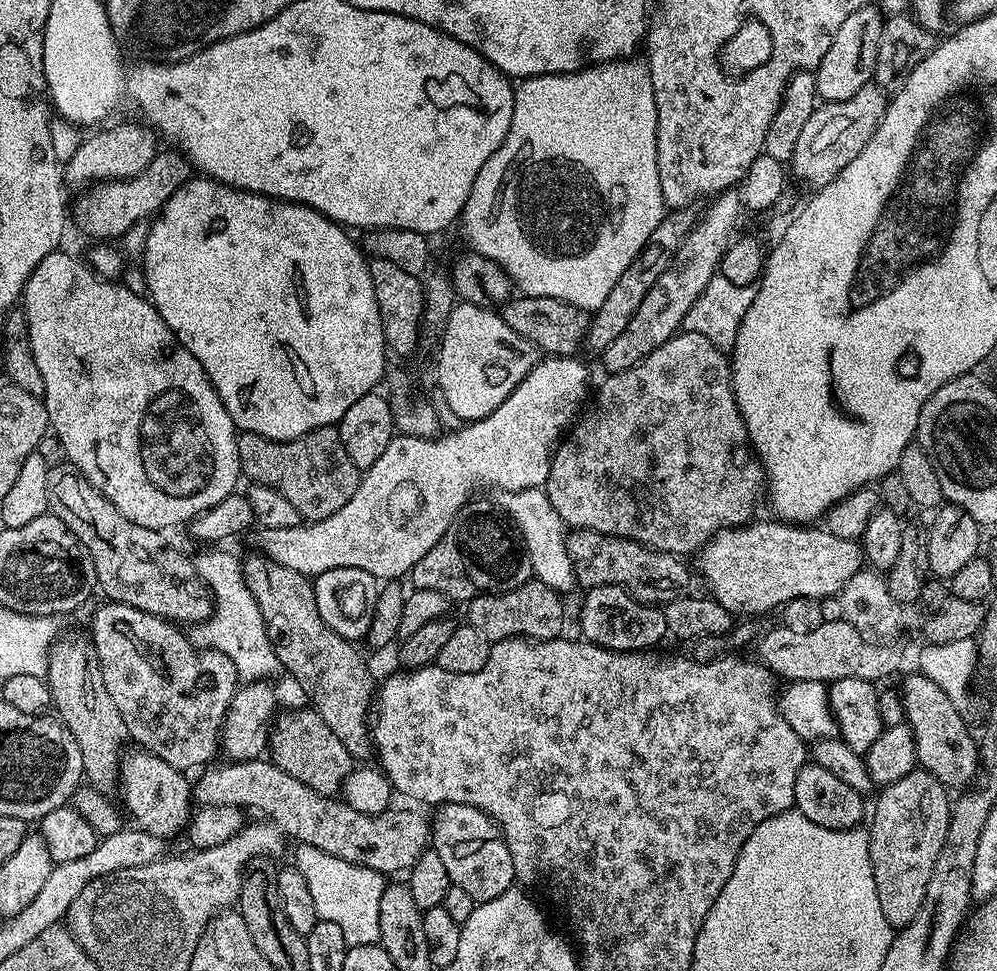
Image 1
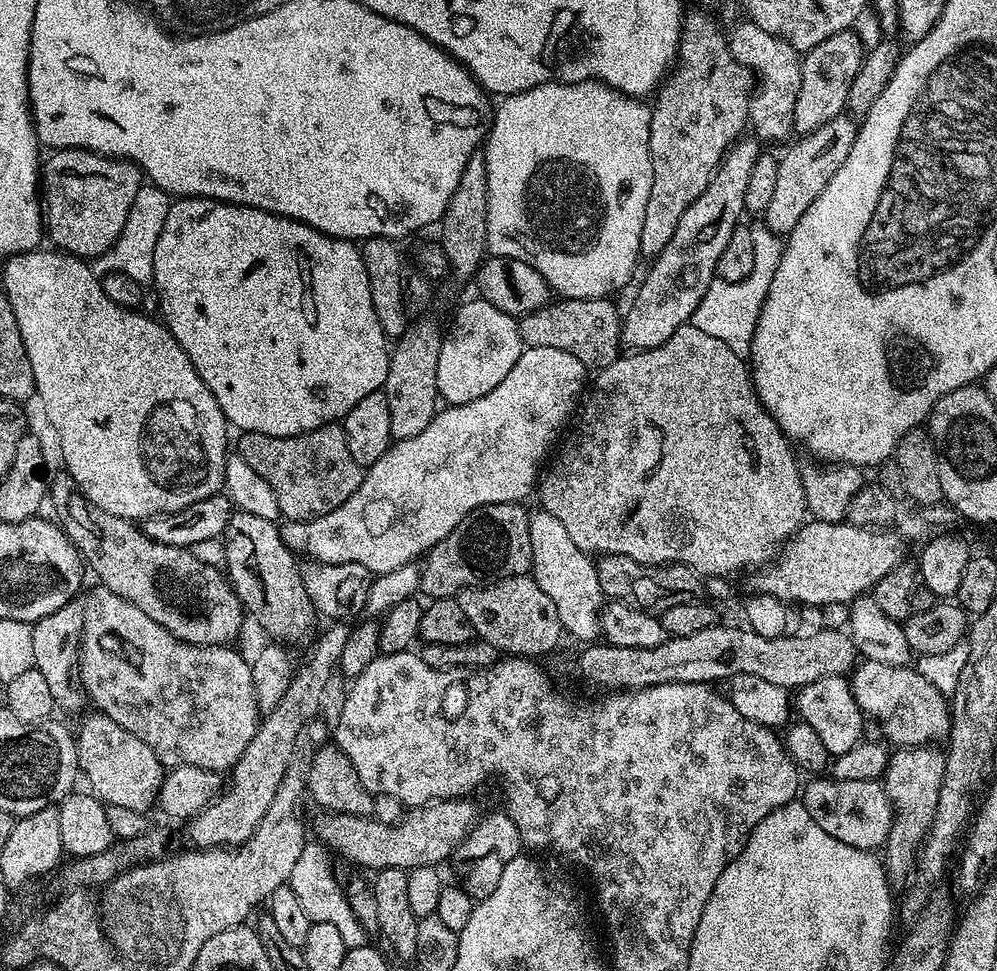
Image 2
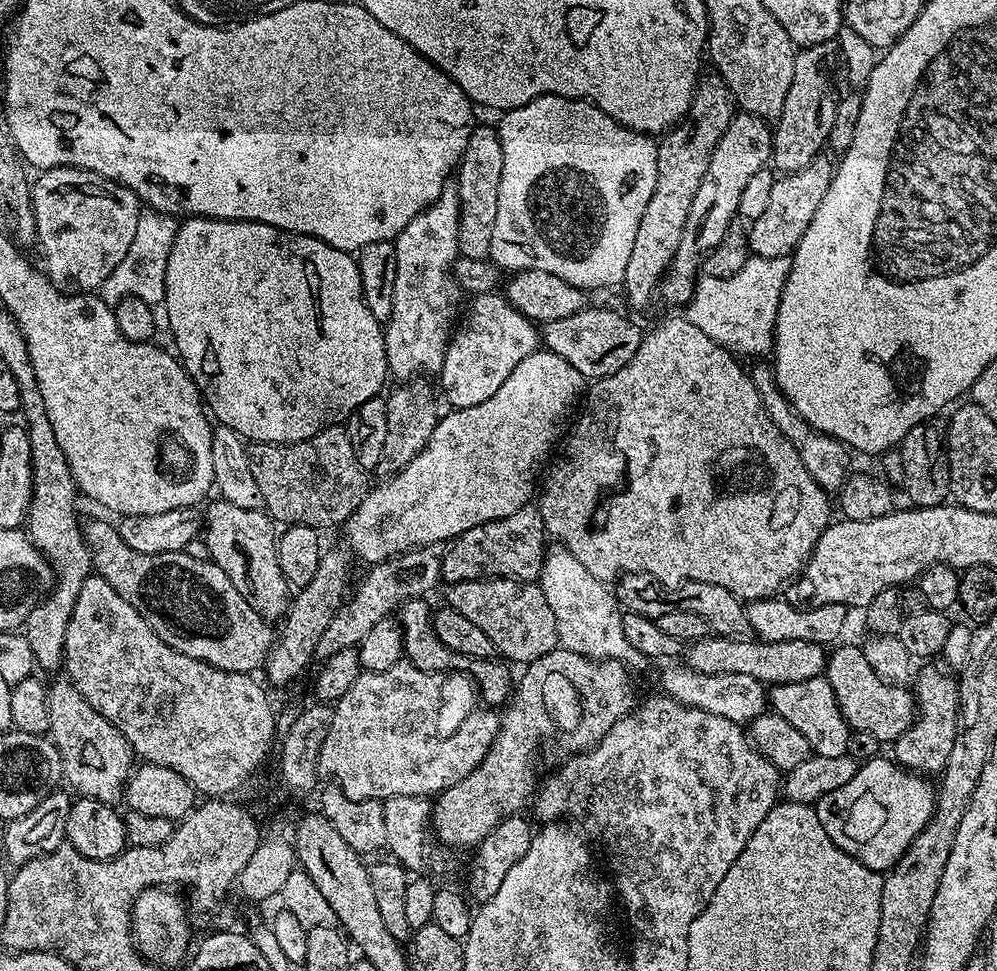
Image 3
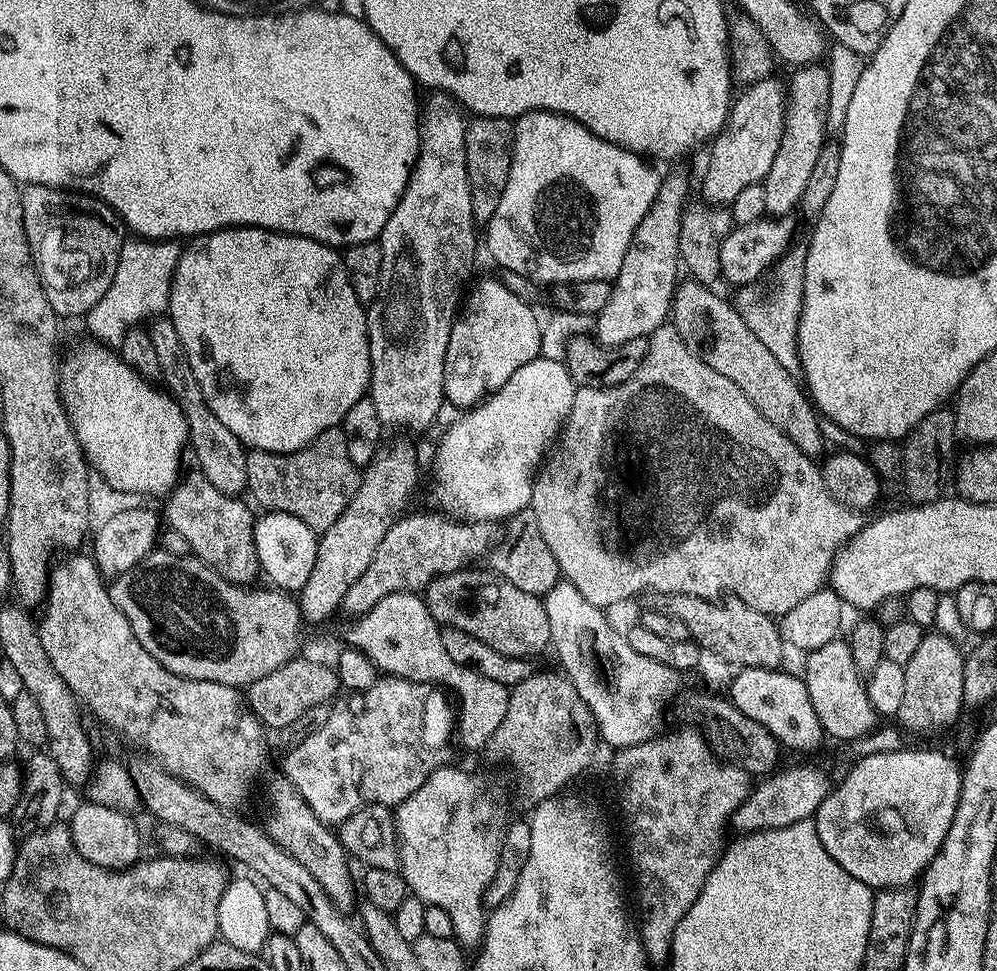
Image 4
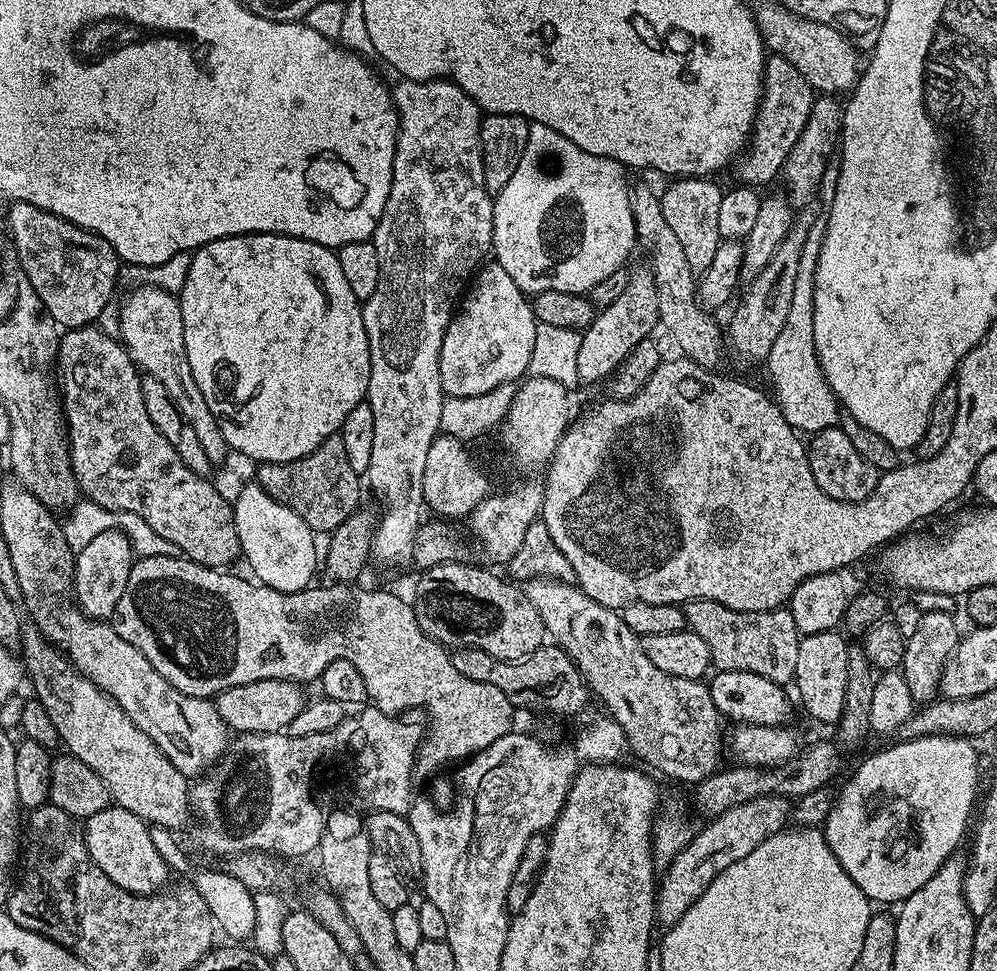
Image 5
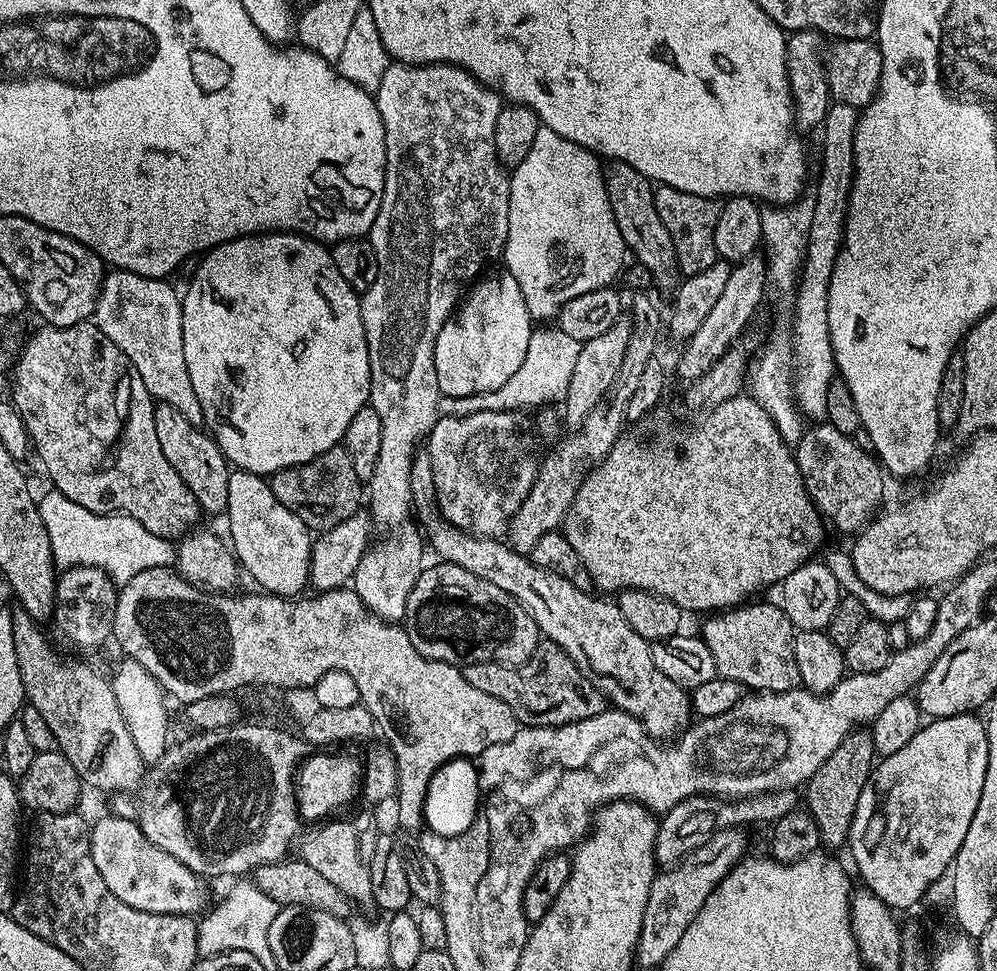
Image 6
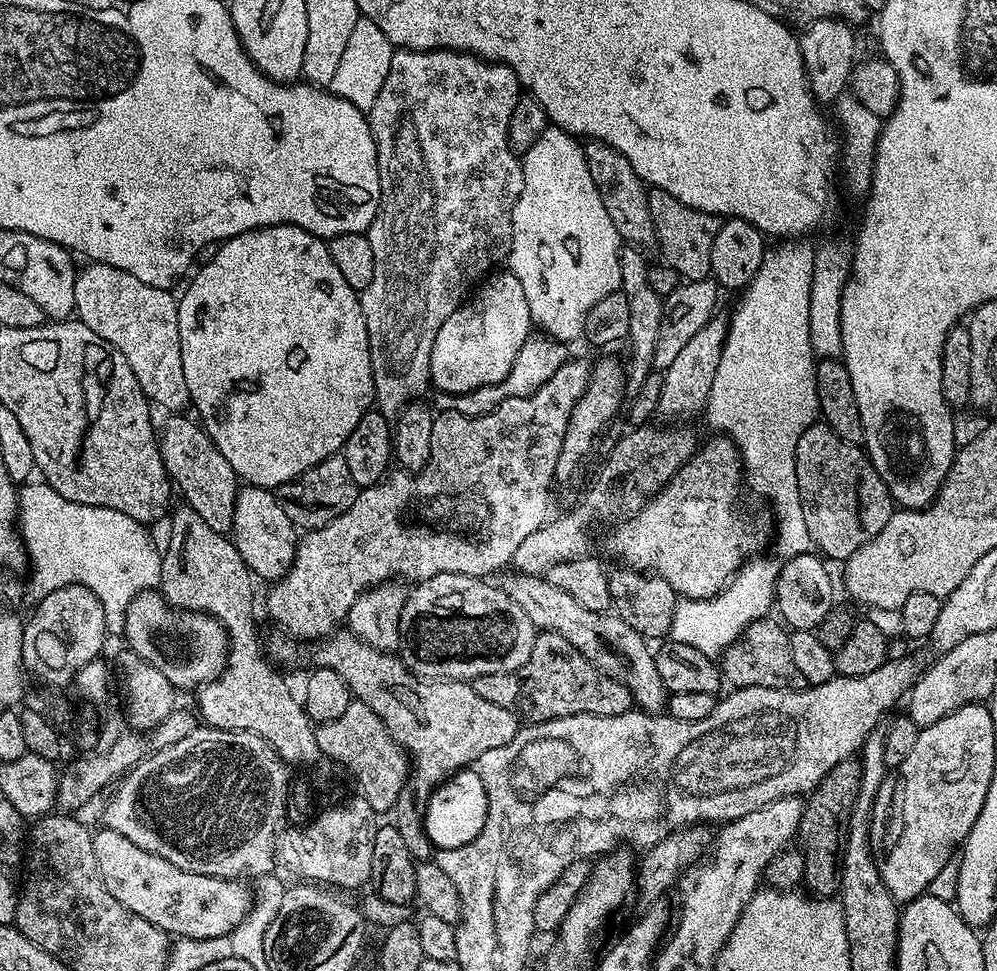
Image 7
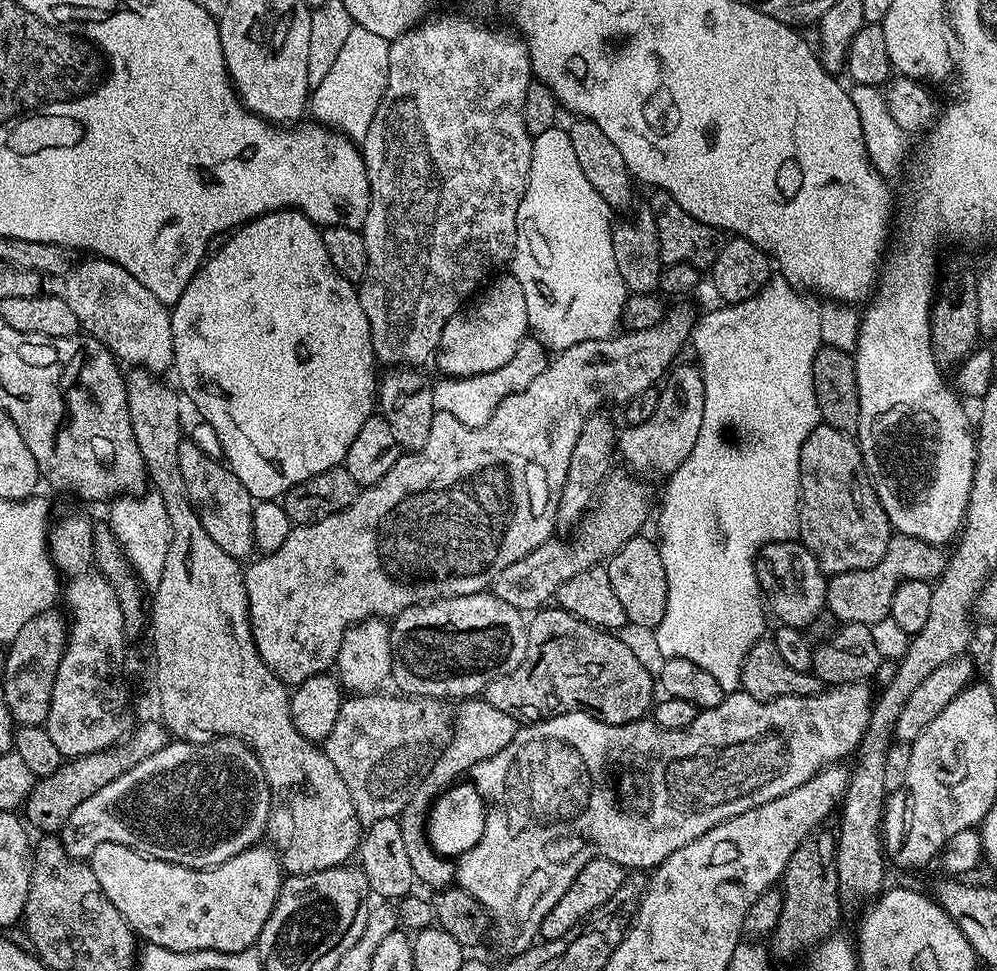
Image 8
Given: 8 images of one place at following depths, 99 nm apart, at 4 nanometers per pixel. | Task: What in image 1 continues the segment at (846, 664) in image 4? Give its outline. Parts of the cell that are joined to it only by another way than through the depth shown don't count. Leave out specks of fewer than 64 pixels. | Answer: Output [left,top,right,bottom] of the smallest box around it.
[902,674,981,790]

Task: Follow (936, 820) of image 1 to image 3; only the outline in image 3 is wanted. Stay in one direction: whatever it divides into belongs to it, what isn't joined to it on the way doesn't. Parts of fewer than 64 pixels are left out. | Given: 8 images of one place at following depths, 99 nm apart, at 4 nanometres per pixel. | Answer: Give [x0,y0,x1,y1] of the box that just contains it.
[891,668,960,778]

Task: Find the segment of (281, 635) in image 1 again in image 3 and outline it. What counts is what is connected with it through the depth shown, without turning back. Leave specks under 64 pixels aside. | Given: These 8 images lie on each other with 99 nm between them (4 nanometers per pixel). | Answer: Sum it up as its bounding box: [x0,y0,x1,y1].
[202,500,290,621]

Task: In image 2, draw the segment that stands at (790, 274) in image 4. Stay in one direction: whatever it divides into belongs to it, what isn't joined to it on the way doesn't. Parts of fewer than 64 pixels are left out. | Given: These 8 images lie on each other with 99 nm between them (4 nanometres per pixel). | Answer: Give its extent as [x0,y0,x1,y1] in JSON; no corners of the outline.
[691,226,785,358]

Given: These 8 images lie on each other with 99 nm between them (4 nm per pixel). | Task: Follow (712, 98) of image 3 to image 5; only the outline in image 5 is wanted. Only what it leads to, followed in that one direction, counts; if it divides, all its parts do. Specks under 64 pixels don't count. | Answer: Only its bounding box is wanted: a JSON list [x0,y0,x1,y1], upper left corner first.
[578,267,660,385]

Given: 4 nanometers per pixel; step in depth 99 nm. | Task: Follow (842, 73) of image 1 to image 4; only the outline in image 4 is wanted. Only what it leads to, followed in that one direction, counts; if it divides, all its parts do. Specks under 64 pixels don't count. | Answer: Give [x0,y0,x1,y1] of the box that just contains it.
[762,63,830,218]

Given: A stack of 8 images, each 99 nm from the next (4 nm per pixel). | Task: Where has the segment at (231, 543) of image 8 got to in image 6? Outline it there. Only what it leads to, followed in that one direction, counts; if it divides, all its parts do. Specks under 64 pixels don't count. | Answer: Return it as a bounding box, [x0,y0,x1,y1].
[154,402,230,513]

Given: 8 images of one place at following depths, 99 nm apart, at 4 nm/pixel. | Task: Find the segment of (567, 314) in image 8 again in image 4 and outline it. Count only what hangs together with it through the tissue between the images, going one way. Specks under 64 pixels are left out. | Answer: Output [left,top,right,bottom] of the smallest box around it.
[486,112,662,286]

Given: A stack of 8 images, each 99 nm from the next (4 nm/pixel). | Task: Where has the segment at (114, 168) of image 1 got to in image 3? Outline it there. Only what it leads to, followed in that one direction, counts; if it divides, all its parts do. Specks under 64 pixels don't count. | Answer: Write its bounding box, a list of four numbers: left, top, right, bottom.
[30,168,138,290]

